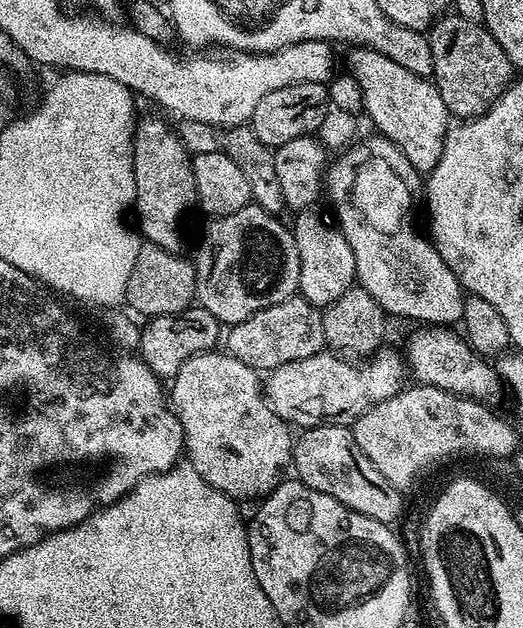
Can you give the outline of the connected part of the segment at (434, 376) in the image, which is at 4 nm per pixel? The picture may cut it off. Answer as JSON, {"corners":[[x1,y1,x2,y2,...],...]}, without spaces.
{"corners":[[420,325,417,331,413,333,412,340,408,343,408,355,406,351,406,363,410,368,412,375,417,384,425,387,437,387,438,389,446,389,455,395,465,395,468,399,476,399,479,403,485,405,495,404,496,399,496,383,498,387,498,379,492,371,487,367,485,360,475,353,467,342,459,334,455,335,455,330,449,329,444,325]]}

